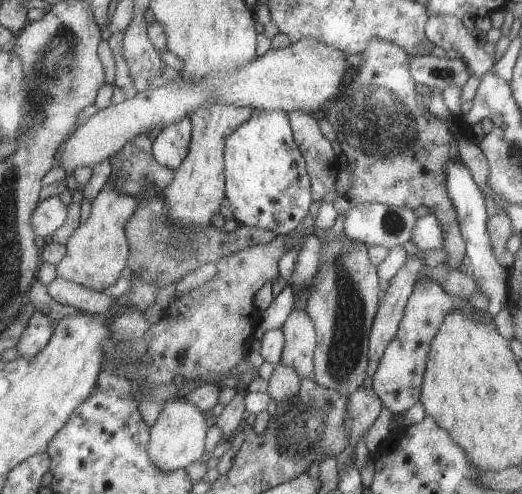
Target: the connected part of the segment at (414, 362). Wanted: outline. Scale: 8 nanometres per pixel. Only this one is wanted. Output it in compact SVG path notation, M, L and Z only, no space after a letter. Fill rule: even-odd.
M423 277L414 286L413 292L404 308L403 318L398 324L397 334L385 349L380 360L380 366L372 376L373 390L381 399L382 405L385 406L385 408L389 408L394 416L401 416L404 412L407 412L413 404L417 404L417 402L420 401L420 388L432 340L439 332L439 329L441 329L443 321L446 320L447 313L452 313L453 311L463 311L466 312L467 315L473 315L474 312L479 312L479 310L471 306L467 299L447 294L447 292L443 290L443 287L432 278Z

